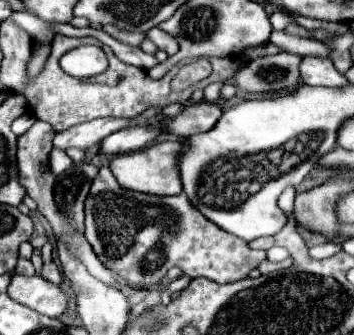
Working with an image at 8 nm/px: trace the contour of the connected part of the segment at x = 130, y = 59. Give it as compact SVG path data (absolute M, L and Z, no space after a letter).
M55 23L55 29L59 29L59 33L63 35L77 35L77 37L83 37L83 35L93 35L97 37L103 45L111 47L111 51L123 61L123 63L129 63L129 65L135 65L135 67L141 67L141 69L151 69L155 67L159 61L155 59L155 55L149 55L145 51L141 51L139 47L131 47L131 45L125 45L121 41L115 41L111 35L107 35L105 31L101 29L93 29L93 27L85 27L85 29L75 29L73 25L59 25Z

